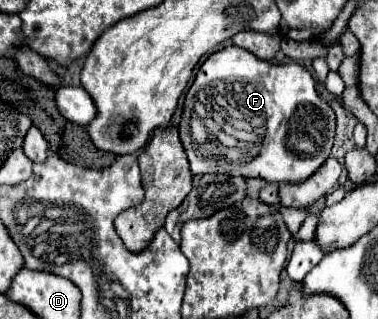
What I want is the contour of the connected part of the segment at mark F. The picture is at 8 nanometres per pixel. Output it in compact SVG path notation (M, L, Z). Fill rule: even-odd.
M225 46L203 62L183 106L179 134L193 174L225 172L229 176L263 178L267 182L303 182L329 158L333 146L335 114L319 98L311 72L295 62L261 62L261 58L239 46ZM219 102L231 106L231 110L223 112L223 120L229 116L237 124L203 120L205 112L209 112L205 108L211 106L213 110L213 104L221 106ZM193 124L205 126L205 132L199 126L195 130ZM195 136L209 138L197 142Z

